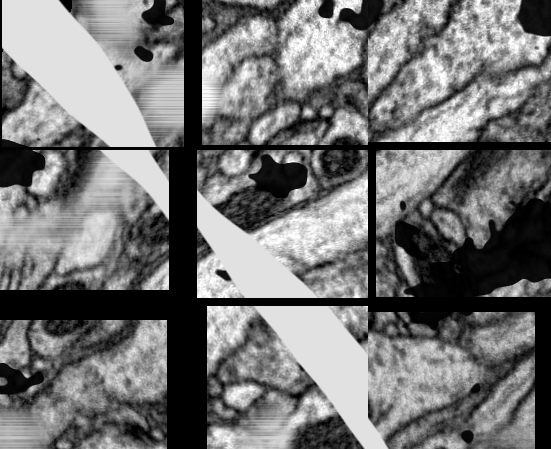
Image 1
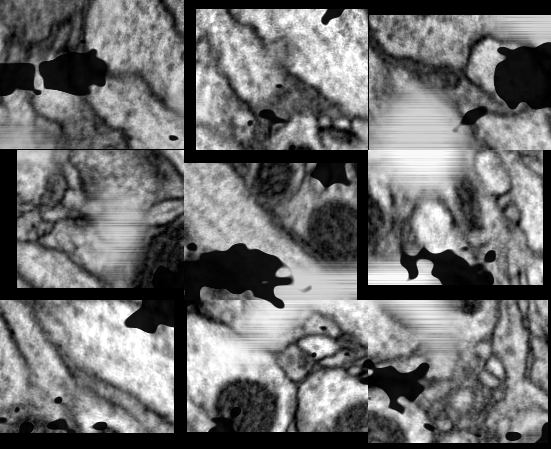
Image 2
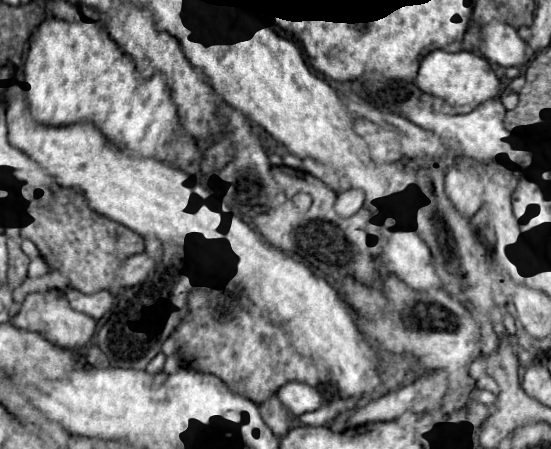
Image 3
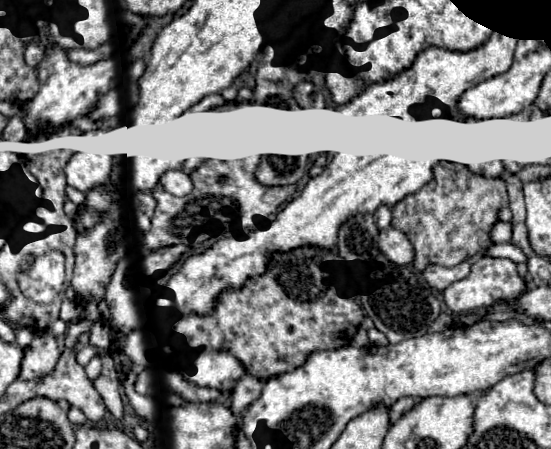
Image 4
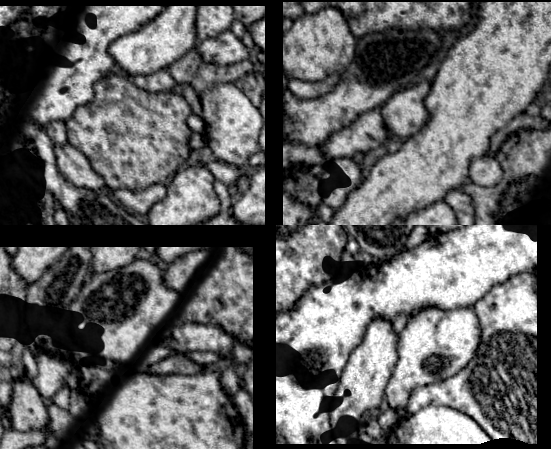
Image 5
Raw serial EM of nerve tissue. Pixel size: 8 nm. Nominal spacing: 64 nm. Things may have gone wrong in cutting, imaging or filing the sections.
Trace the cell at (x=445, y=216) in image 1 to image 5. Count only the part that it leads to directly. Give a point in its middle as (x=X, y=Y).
(x=74, y=163)

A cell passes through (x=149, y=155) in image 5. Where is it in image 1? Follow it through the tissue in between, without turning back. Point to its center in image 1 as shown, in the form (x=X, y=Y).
(x=500, y=180)

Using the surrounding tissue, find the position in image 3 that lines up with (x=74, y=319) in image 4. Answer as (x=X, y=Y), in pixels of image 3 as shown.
(x=509, y=353)

